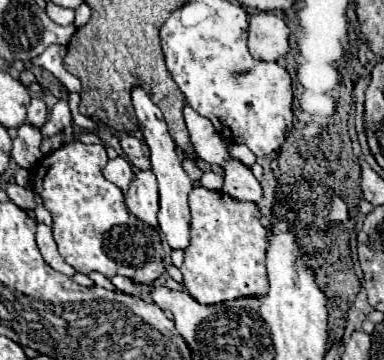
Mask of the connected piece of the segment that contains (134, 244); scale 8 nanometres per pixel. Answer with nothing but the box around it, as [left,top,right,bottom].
[31,142,165,286]

